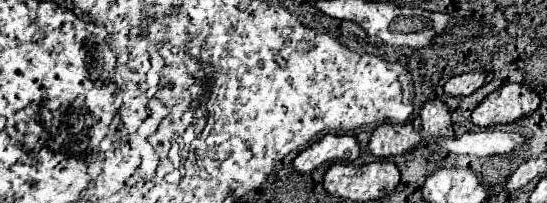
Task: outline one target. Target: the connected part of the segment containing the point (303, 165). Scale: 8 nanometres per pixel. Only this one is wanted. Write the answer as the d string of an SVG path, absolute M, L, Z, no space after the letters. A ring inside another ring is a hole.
M326 134L322 136L316 144L308 146L306 150L302 150L296 160L294 160L294 168L298 172L312 172L314 168L318 168L322 162L342 162L342 160L356 160L360 154L360 146L358 140L354 136L348 134Z

